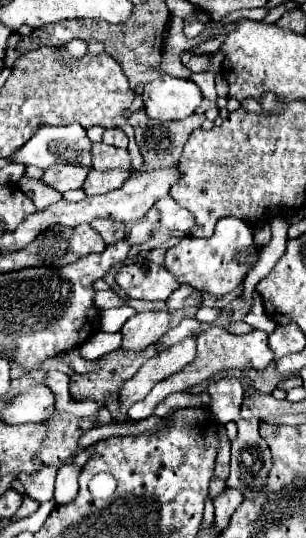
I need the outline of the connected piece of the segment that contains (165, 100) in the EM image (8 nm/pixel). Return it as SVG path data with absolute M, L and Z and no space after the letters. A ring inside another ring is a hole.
M161 75L145 85L143 103L151 119L173 121L185 119L201 105L203 95L199 87L189 79L177 79L171 75Z

